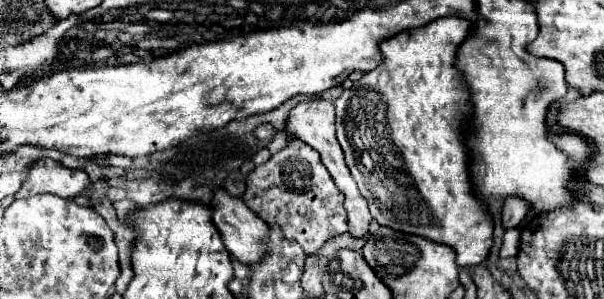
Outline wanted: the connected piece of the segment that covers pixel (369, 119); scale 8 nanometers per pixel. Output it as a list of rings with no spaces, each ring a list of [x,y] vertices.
[[[459,16],[437,18],[427,26],[403,30],[379,42],[383,60],[361,80],[343,90],[335,100],[337,140],[345,152],[347,166],[359,184],[361,194],[369,202],[371,216],[393,230],[431,238],[447,244],[457,252],[457,264],[477,266],[489,254],[493,244],[493,222],[485,206],[475,202],[467,172],[469,154],[461,120],[469,114],[467,92],[459,72],[453,66],[457,46],[465,40],[471,24]]]

